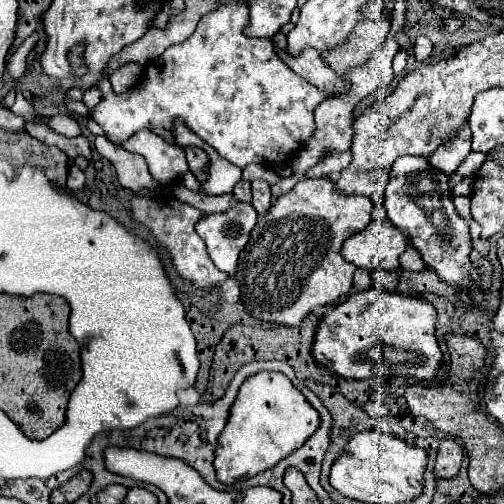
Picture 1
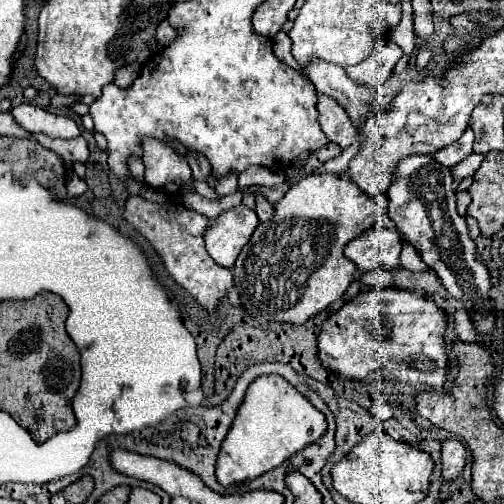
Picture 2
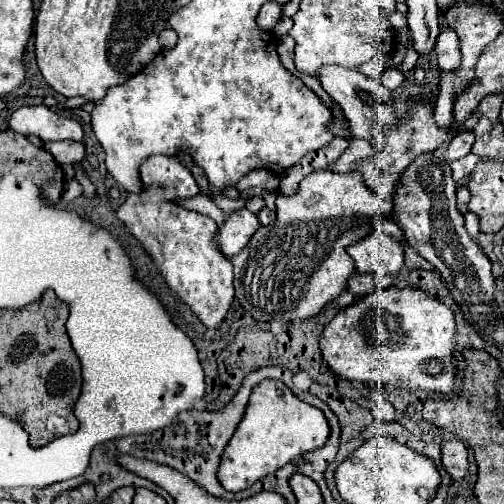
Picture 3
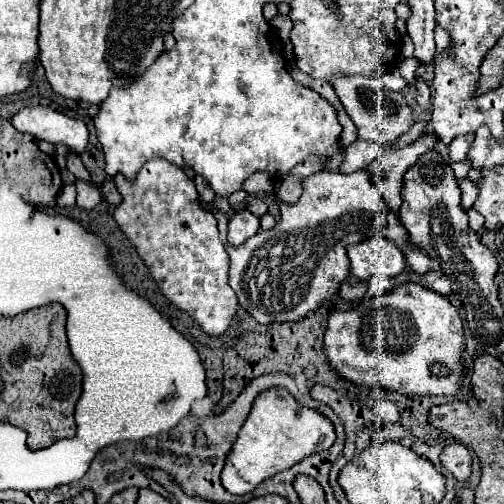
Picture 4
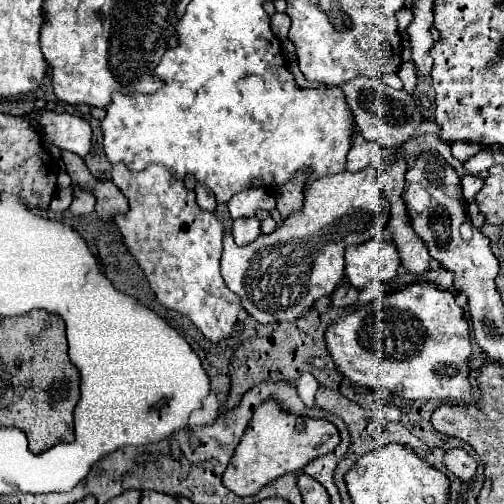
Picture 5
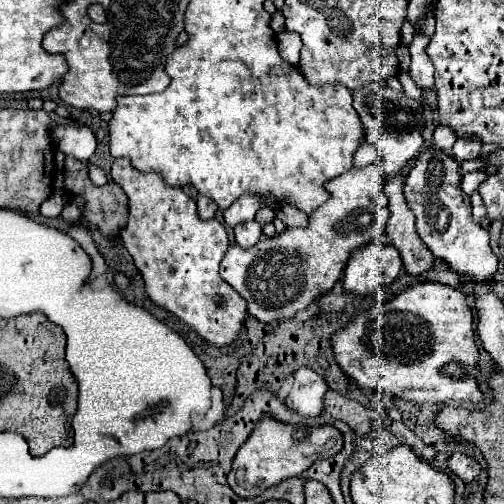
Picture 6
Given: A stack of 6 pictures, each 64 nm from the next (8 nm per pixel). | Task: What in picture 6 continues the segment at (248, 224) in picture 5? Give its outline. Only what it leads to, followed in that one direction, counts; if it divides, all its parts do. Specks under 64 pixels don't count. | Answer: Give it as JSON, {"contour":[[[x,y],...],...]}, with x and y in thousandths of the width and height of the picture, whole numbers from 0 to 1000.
{"contour":[[[492,437],[484,444],[472,444],[464,452],[464,472],[468,472],[472,488],[496,492],[496,488],[504,488],[520,472],[520,448],[508,437]]]}

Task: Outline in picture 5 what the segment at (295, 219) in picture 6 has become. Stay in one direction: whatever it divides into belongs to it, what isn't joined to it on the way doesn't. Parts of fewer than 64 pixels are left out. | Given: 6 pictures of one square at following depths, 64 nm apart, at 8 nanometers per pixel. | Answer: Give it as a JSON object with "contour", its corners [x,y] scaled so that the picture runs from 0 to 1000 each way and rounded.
{"contour":[[[591,341],[587,353],[579,353],[560,377],[552,377],[552,421],[560,425],[560,433],[575,429],[579,421],[599,413],[599,373],[603,373],[603,357],[611,353],[611,341]]]}

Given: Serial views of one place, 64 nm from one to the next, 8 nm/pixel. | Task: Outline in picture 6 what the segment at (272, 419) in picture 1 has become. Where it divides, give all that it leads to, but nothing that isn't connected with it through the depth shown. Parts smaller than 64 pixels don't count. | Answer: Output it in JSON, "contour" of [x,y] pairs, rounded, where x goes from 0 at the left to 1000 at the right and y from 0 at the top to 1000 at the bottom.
{"contour":[[[520,825],[516,837],[508,837],[500,865],[492,865],[492,873],[476,885],[476,897],[468,897],[460,933],[452,940],[452,960],[476,988],[504,988],[540,960],[552,960],[567,948],[599,944],[603,933],[611,933],[623,917],[639,909],[659,909],[675,893],[679,861],[655,841],[599,849],[587,841],[540,833],[540,825]]]}

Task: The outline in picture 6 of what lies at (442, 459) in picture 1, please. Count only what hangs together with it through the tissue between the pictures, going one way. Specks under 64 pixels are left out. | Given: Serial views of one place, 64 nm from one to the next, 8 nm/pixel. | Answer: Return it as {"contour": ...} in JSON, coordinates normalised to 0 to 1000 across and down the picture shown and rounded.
{"contour":[[[917,897],[893,901],[893,909],[889,909],[889,929],[893,929],[909,948],[917,948],[921,956],[937,956],[937,952],[944,952],[944,944],[952,940],[952,921],[948,921],[937,905],[917,901]]]}

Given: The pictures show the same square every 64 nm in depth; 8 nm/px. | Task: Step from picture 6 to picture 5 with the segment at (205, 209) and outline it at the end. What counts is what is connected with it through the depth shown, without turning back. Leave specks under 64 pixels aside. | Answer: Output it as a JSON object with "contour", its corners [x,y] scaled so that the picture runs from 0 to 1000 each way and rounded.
{"contour":[[[389,365],[389,389],[393,389],[393,405],[417,421],[425,421],[429,413],[429,397],[421,389],[421,381],[413,381],[413,373],[405,373],[401,365]]]}

